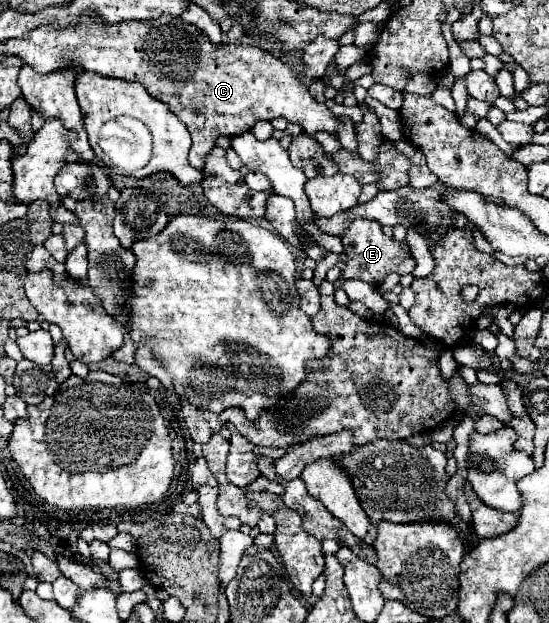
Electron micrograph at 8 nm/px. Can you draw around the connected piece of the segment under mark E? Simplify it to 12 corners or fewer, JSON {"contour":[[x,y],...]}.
{"contour":[[355,218],[341,236],[345,268],[333,282],[379,286],[391,272],[411,274],[415,258]]}

